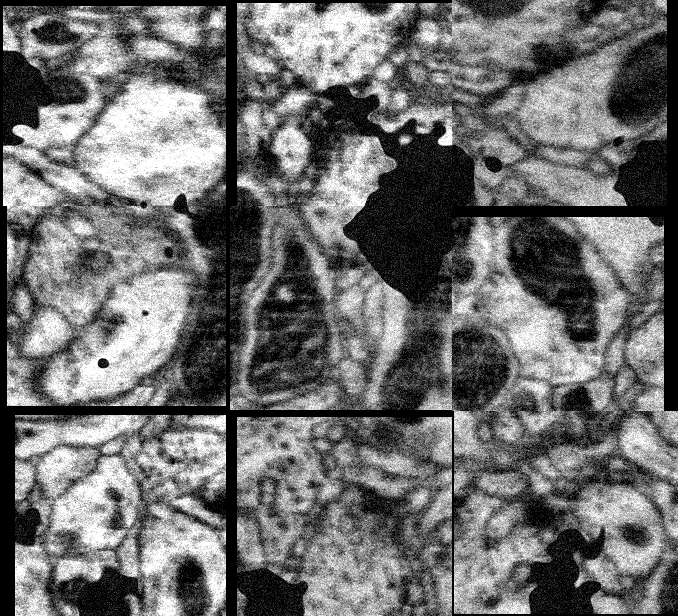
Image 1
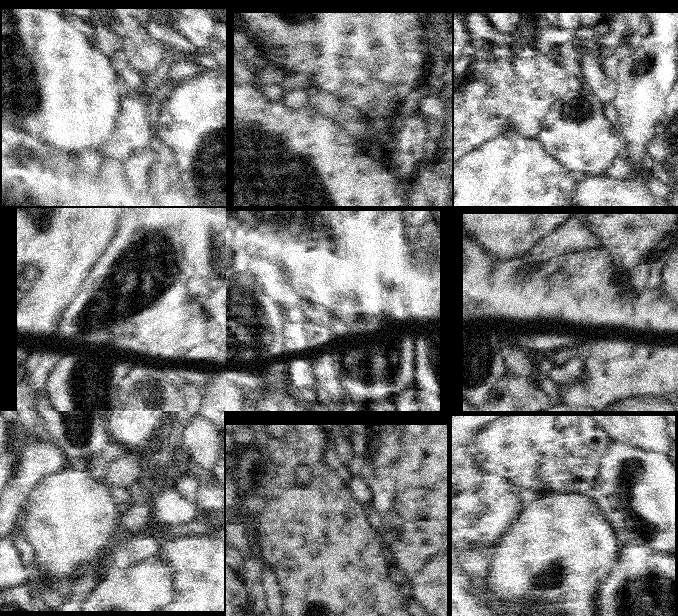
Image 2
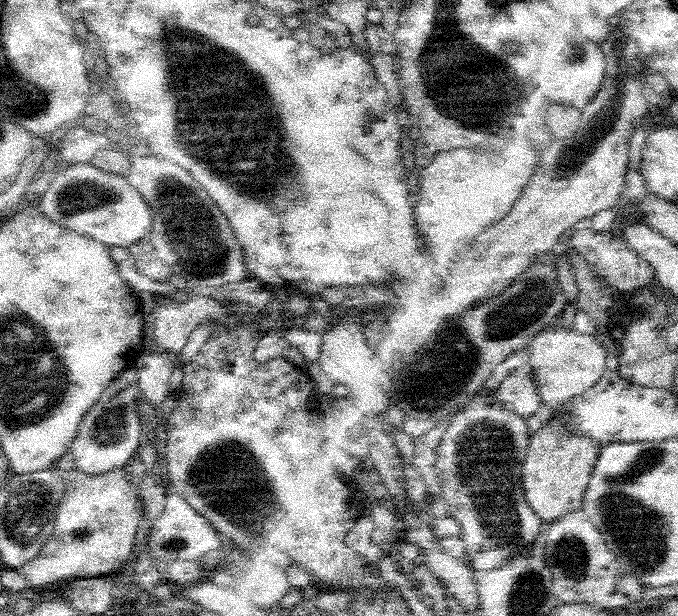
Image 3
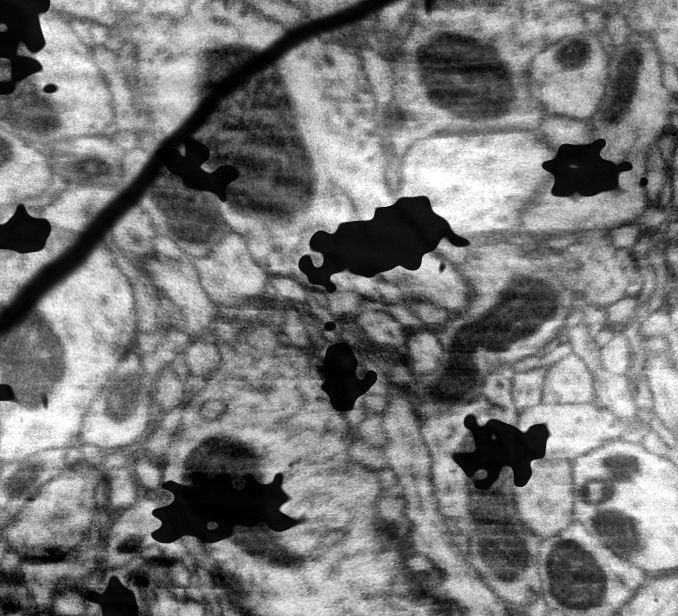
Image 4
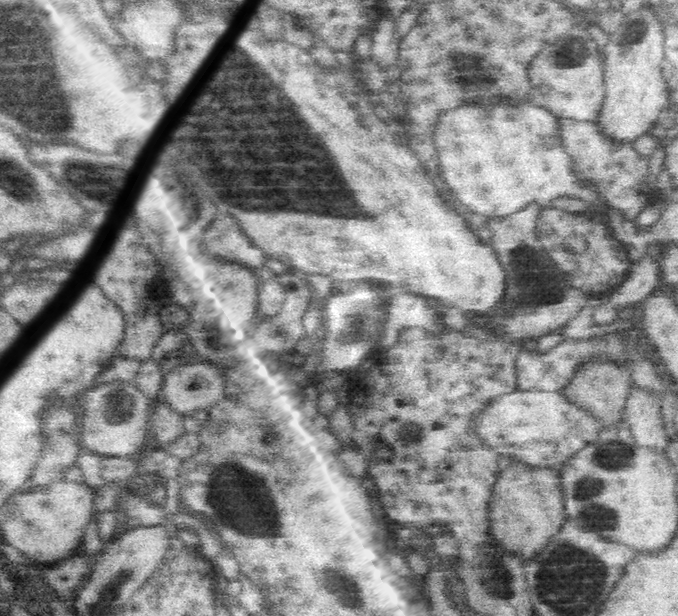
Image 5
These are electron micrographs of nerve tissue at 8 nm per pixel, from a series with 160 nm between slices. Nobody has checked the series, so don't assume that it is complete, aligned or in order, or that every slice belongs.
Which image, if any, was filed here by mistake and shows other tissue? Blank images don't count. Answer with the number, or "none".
none

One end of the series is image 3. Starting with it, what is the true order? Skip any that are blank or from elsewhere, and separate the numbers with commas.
3, 4, 5, 2, 1

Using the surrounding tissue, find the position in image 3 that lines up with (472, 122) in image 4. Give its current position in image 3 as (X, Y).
(490, 133)

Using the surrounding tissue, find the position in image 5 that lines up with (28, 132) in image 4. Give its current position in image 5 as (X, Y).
(41, 134)

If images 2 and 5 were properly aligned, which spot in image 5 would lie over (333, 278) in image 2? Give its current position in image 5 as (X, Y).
(323, 230)

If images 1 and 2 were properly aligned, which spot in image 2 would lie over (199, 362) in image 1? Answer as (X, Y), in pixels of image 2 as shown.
(490, 358)

